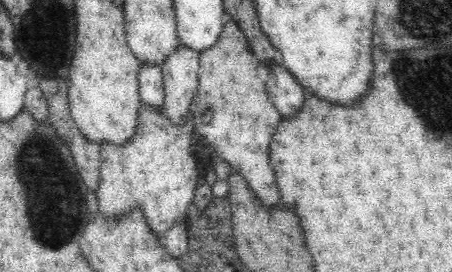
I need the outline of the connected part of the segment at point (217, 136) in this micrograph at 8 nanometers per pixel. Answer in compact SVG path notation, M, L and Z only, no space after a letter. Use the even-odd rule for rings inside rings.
M226 18L218 40L209 49L202 50L199 59L198 92L194 95L194 102L190 107L194 129L199 135L203 135L211 153L215 153L216 161L224 161L231 169L237 170L237 173L248 182L249 190L264 203L265 207L277 207L280 192L277 191L276 176L270 162L269 144L278 122L283 117L269 99L264 74L259 60L249 47L248 38L237 28L235 21Z

